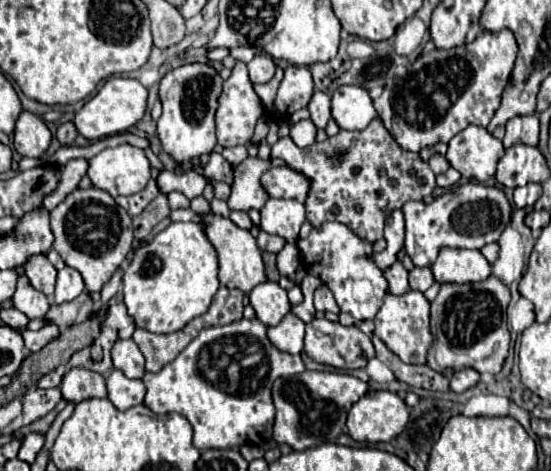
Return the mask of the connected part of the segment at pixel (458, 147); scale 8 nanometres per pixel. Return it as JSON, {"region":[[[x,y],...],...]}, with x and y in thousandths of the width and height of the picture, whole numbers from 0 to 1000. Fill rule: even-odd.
{"region":[[[853,265],[813,304],[809,338],[838,376],[886,384],[900,367],[900,346],[915,329],[911,299],[893,291],[878,270]]]}

